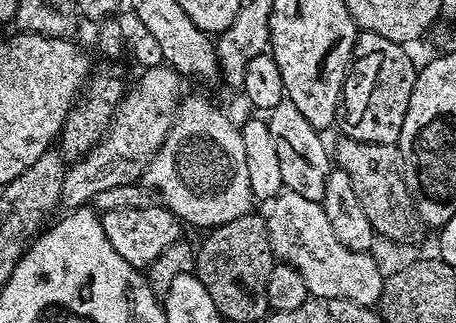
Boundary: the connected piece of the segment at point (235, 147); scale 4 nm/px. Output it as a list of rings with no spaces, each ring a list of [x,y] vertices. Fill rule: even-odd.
[[[193,95],[180,100],[173,124],[163,141],[163,145],[153,155],[144,176],[157,190],[160,202],[172,215],[176,215],[182,224],[212,229],[235,217],[243,217],[254,210],[255,198],[247,175],[247,162],[243,149],[243,139],[238,124],[233,124],[217,107],[212,107],[205,99]]]

